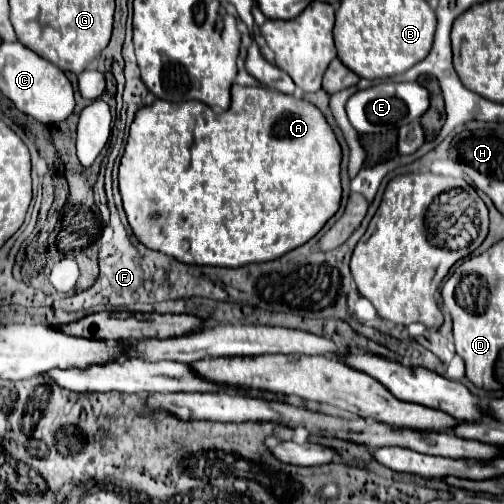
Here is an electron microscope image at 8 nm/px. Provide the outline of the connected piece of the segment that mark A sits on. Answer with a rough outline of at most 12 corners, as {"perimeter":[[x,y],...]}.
{"perimeter":[[264,86],[136,112],[134,236],[240,268],[340,208],[324,114]]}

